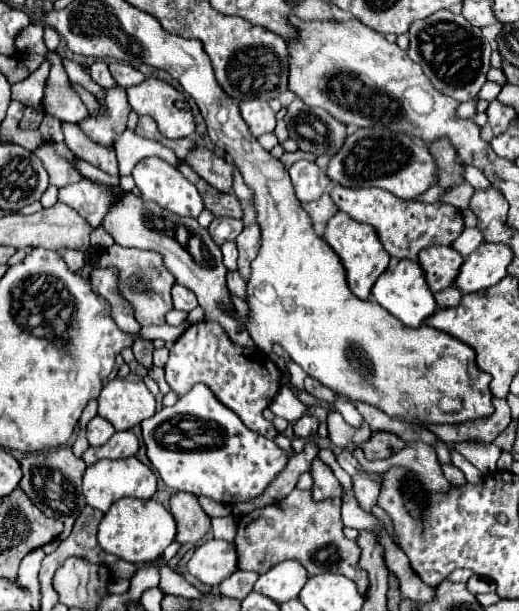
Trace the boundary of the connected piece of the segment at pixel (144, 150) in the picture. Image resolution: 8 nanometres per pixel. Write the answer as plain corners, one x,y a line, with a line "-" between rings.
125,132
117,142
117,160
119,160
119,175
129,176
137,160
143,160
147,156
159,156
171,166
179,166
179,158
165,146
159,146
157,142
145,140
141,136
135,136
133,132

